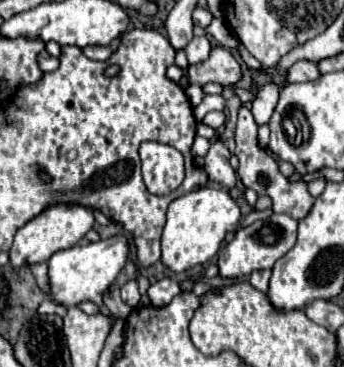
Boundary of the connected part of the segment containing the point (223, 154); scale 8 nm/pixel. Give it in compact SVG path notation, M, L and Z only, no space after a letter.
M217 139L211 145L209 153L205 155L205 169L207 169L213 183L219 183L219 185L233 189L235 187L235 171L229 165L229 155L231 153L229 153L225 141Z

